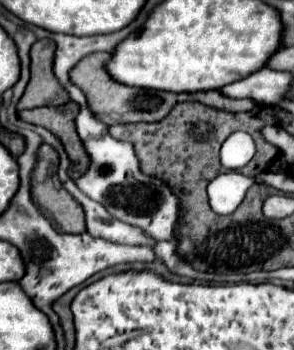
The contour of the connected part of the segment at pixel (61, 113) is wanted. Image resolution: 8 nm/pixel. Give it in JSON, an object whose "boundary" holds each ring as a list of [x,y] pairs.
{"boundary":[[[69,101],[67,105],[59,107],[39,107],[31,111],[19,111],[19,117],[27,123],[47,127],[51,133],[55,133],[71,159],[69,175],[77,179],[79,175],[87,173],[87,167],[91,165],[91,157],[87,155],[77,131],[75,131],[75,115],[79,113],[79,105],[75,101]]]}

